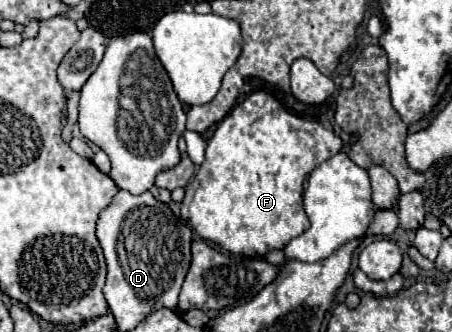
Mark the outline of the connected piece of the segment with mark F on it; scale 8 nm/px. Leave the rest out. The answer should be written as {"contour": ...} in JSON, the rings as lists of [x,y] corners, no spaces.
{"contour":[[[265,90],[253,92],[219,122],[217,130],[209,138],[205,160],[185,188],[181,218],[187,220],[203,240],[215,242],[231,254],[259,258],[271,250],[281,250],[289,240],[309,228],[309,220],[303,210],[305,176],[315,166],[335,156],[339,148],[341,140],[333,130],[327,130],[315,120],[305,120],[287,112],[279,100]]]}

